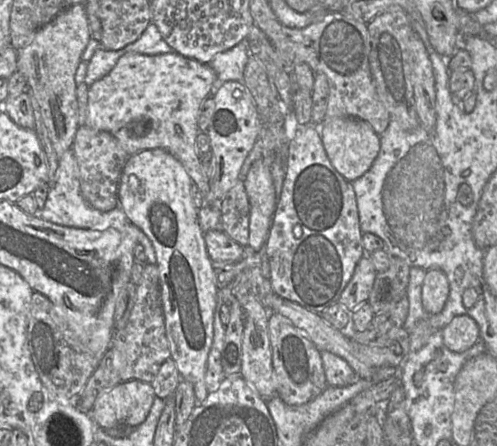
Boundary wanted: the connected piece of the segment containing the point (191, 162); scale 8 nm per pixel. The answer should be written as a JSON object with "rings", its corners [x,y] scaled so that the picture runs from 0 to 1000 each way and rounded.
{"rings":[[[356,117],[320,123],[254,119],[229,152],[177,197],[177,244],[171,280],[227,303],[252,341],[264,350],[280,339],[324,332],[338,339],[370,372],[384,404],[398,417],[408,444],[423,428],[421,404],[408,386],[394,339],[398,260],[410,224],[427,213],[439,186],[435,166],[419,141],[404,141]]]}

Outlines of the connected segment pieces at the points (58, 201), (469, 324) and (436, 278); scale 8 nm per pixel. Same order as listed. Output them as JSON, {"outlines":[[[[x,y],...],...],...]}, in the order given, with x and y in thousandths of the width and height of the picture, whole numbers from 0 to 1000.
{"outlines":[[[[145,332],[137,334],[121,354],[117,354],[115,404],[99,424],[89,466],[76,475],[76,482],[99,498],[115,504],[163,513],[181,513],[207,518],[219,511],[254,522],[268,540],[278,543],[290,554],[296,576],[296,592],[314,594],[316,578],[312,558],[302,536],[288,518],[266,502],[241,462],[217,475],[203,475],[183,464],[165,442],[161,410],[157,399],[157,370]]],[[[922,706],[889,735],[895,776],[911,789],[932,789],[966,762],[960,722],[942,706]]],[[[857,605],[847,668],[849,684],[863,704],[881,704],[891,695],[903,655],[903,632],[897,614],[889,605]]]]}

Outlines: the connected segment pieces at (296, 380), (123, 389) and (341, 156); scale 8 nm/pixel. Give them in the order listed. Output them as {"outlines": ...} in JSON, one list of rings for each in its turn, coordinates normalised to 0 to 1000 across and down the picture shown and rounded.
{"outlines":[[[[541,702],[539,740],[557,888],[581,910],[628,899],[660,868],[644,787],[581,715],[563,704]]],[[[282,852],[241,857],[193,892],[181,933],[205,962],[239,951],[276,957],[292,944],[312,890],[300,859]]],[[[706,262],[662,267],[642,285],[642,294],[662,361],[704,408],[732,392],[763,343],[765,305],[740,276],[724,267]]]]}

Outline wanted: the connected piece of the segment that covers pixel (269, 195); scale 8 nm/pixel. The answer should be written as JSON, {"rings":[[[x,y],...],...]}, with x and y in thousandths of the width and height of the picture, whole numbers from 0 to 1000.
{"rings":[[[527,354],[515,359],[489,408],[503,455],[501,554],[521,563],[535,547],[557,464],[545,374]]]}

